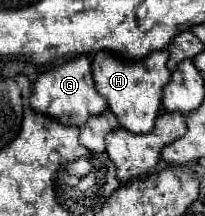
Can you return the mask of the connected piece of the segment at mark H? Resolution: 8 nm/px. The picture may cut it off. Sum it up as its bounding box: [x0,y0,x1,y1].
[92,49,170,133]

